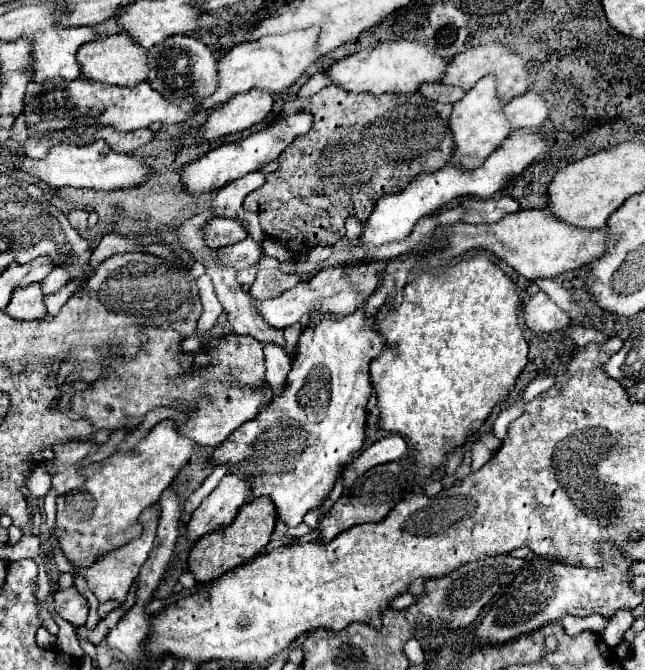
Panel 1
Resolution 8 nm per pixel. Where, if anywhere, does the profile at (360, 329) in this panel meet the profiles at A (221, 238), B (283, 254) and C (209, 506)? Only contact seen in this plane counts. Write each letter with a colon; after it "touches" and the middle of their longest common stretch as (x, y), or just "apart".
A: apart
B: apart
C: touches (244, 478)

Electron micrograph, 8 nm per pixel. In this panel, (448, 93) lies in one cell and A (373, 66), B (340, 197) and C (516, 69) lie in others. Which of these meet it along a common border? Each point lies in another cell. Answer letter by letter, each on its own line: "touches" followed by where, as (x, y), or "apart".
A: touches (428, 81)
B: touches (433, 100)
C: touches (454, 84)

